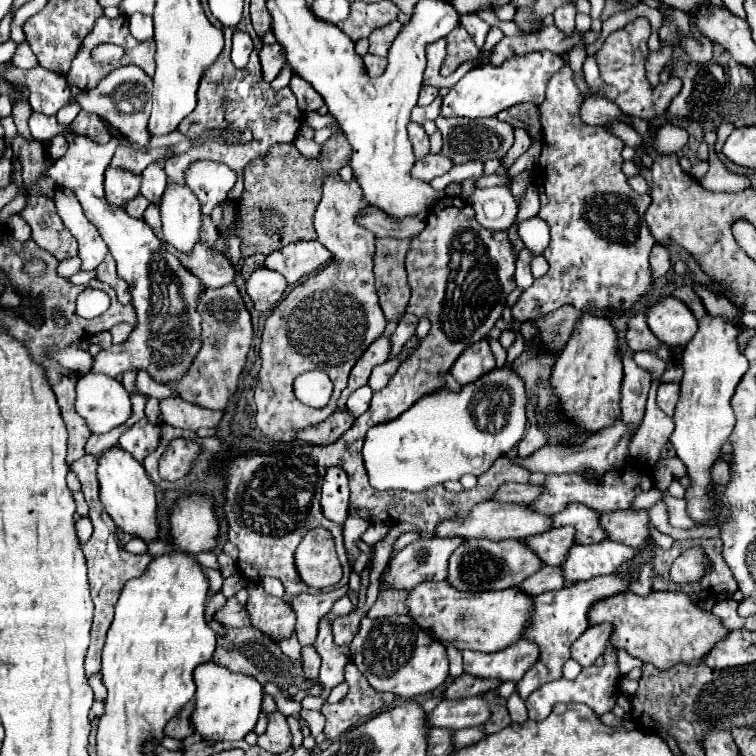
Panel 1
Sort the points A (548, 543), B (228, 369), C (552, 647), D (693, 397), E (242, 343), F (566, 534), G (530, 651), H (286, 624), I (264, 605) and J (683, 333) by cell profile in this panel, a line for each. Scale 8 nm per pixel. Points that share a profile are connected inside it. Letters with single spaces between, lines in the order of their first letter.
A F
B E
C
D
G
H I
J

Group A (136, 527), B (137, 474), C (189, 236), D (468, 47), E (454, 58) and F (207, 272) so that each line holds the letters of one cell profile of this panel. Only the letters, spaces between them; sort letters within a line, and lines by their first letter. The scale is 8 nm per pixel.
A B
C
D E
F

